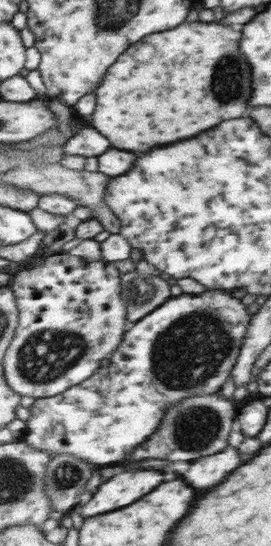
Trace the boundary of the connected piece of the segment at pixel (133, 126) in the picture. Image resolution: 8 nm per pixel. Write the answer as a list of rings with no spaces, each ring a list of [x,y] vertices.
[[[221,21],[214,23],[186,23],[146,37],[142,43],[154,47],[154,55],[138,59],[140,45],[132,45],[124,57],[112,67],[112,73],[104,79],[98,93],[98,107],[92,115],[92,127],[112,141],[112,147],[124,151],[150,151],[154,147],[190,139],[202,131],[220,125],[226,119],[244,117],[252,97],[252,67],[246,55],[240,51],[242,33],[234,31]]]

